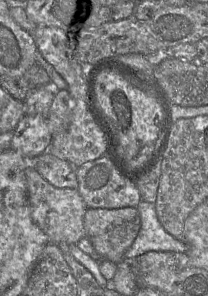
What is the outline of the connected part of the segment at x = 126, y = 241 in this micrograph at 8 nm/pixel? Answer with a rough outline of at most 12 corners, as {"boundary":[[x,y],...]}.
{"boundary":[[137,207],[87,208],[85,236],[100,259],[124,259]]}

